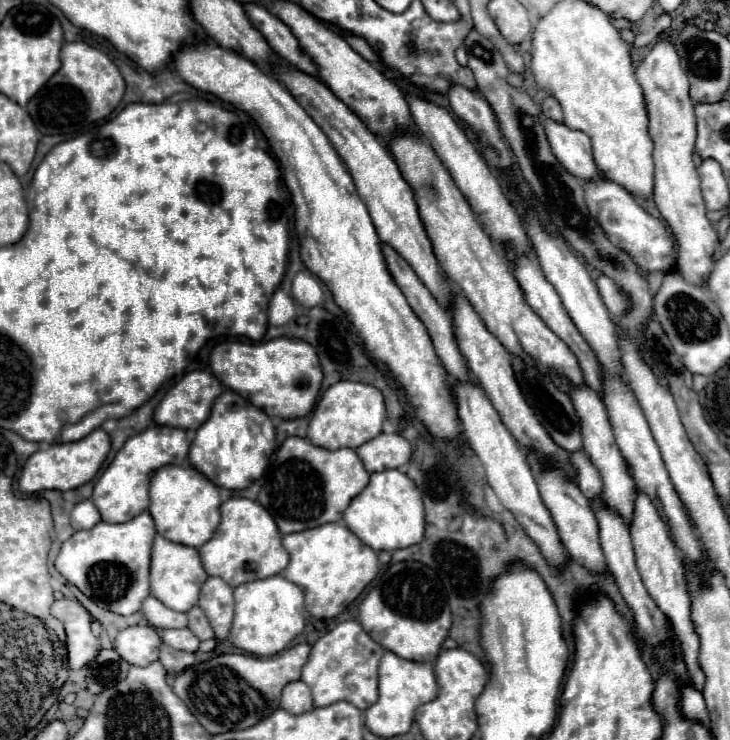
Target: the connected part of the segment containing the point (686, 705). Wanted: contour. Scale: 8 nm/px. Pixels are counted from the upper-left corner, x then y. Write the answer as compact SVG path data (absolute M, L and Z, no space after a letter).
M682 686L682 706L680 706L682 714L690 720L698 720L702 724L710 724L708 716L706 716L706 704L704 698L698 690L690 688L690 686Z

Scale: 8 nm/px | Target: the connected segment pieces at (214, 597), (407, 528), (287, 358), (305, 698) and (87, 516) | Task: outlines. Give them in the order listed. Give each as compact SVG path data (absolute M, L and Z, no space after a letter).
M208 578L202 584L198 606L204 610L210 626L216 632L218 640L224 640L230 632L230 620L234 614L234 596L232 586L228 586L222 578Z
M382 470L370 476L368 486L354 496L350 508L344 512L344 524L374 550L398 550L414 546L422 540L425 531L423 494L414 480L400 470Z
M290 338L268 342L226 340L212 350L210 368L226 388L238 392L256 408L262 408L268 416L280 418L300 418L312 412L322 384L322 368L314 348L304 340Z
M294 680L286 684L280 696L280 706L292 714L304 714L314 708L310 688L302 680Z
M84 500L74 506L70 518L72 518L70 522L72 522L74 530L86 530L86 528L92 528L94 524L100 522L100 512L94 508L92 500Z

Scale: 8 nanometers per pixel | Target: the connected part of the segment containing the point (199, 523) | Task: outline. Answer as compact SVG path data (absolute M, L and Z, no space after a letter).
M168 464L160 468L150 480L150 514L156 522L156 530L160 536L174 540L178 544L190 544L198 548L210 540L220 520L220 488L206 480L192 466L174 466Z

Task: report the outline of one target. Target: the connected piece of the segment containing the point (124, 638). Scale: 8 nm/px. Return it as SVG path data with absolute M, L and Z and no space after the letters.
M130 626L116 636L116 652L132 666L146 666L158 660L160 636L152 626Z

